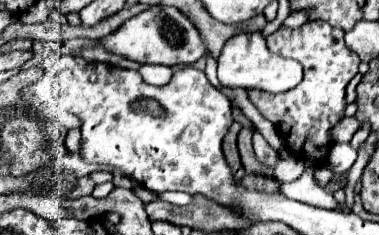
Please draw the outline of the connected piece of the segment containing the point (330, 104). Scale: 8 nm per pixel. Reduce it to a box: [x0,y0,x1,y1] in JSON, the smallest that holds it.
[247,20,360,164]

